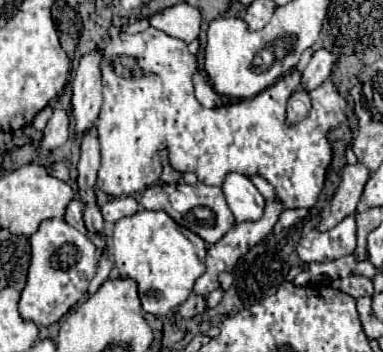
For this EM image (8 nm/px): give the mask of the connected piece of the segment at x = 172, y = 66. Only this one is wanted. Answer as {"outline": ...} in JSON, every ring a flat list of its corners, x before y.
{"outline":[[147,28,139,34,121,36,121,48,115,44,103,44,101,48,101,76,103,84,103,105,97,124,101,144,101,168,97,186,111,196,131,196,157,184,161,178,161,166,155,158,161,146,169,148,171,168,177,172,195,172,203,184,221,186,227,172,239,172,243,176,261,174,273,184,277,196,285,208,313,208,323,188,325,170,331,162,331,144,327,132,345,120,347,102,337,94,331,80,323,82,311,92,313,108,311,114,297,126,285,126,285,104,289,96,299,88,299,74,291,72,277,80,273,86,263,90,251,100,221,108,203,108,193,94,191,74,197,68,197,60,189,54,187,44,163,34,161,30]]}

